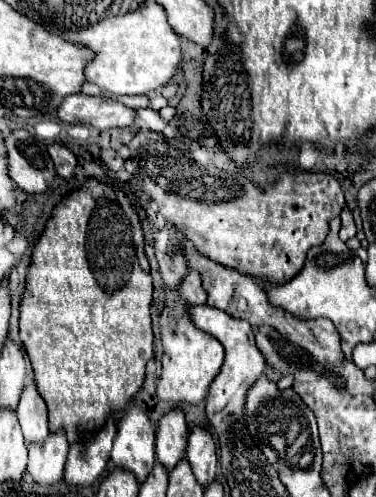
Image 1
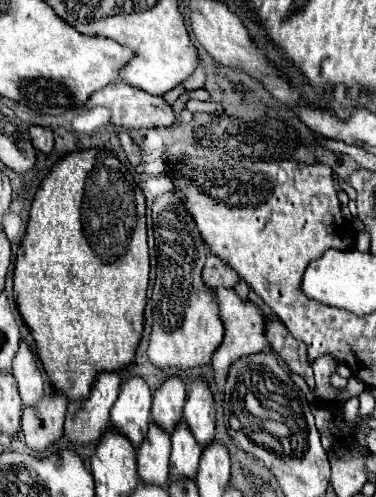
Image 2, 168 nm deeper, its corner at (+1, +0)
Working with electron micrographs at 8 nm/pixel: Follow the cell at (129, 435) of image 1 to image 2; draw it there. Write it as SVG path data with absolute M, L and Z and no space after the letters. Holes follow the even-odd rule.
M132 376L130 380L122 382L118 400L114 402L110 412L110 422L116 430L126 434L136 448L146 438L150 406L152 390L140 376Z

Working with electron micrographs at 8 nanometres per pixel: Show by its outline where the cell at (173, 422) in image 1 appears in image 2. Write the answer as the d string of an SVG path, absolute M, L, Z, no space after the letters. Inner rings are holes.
M168 376L154 392L152 418L156 424L172 432L176 422L182 418L182 406L186 402L186 390L180 376Z

